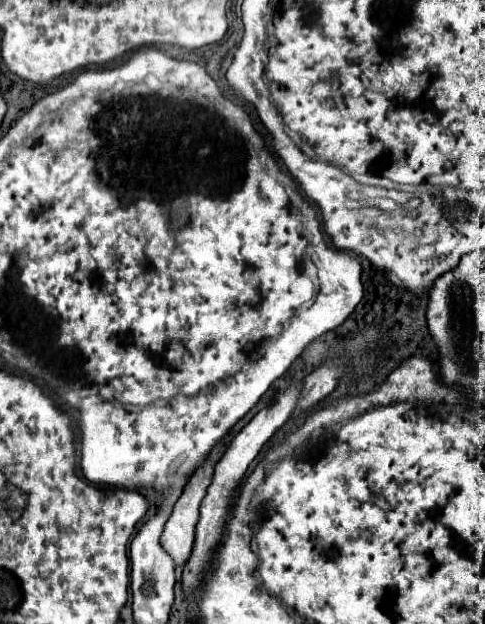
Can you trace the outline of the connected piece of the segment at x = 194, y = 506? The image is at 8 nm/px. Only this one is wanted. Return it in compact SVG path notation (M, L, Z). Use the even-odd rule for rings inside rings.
M204 463L192 475L188 485L184 487L182 499L178 499L178 507L174 507L174 515L170 515L162 531L162 549L174 559L176 565L184 565L190 557L200 503L212 481L212 473L214 473L214 463ZM202 471L206 479L202 479Z

